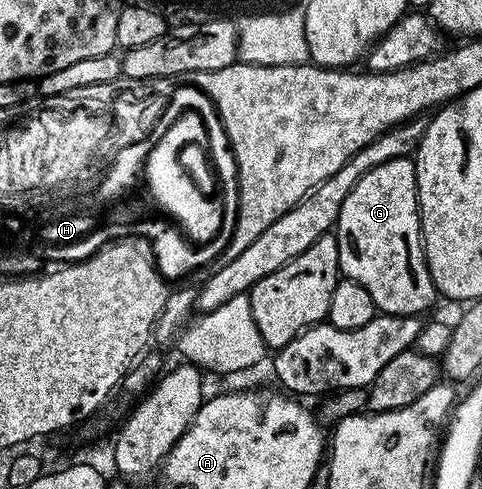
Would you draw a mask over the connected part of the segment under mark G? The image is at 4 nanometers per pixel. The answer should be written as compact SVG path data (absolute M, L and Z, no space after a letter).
M402 156L381 166L373 166L349 190L345 202L341 202L341 214L333 235L339 247L339 270L346 279L357 282L369 290L376 309L380 313L395 316L422 317L437 301L435 283L427 269L427 255L423 252L423 233L419 226L419 195L415 177L414 159Z

